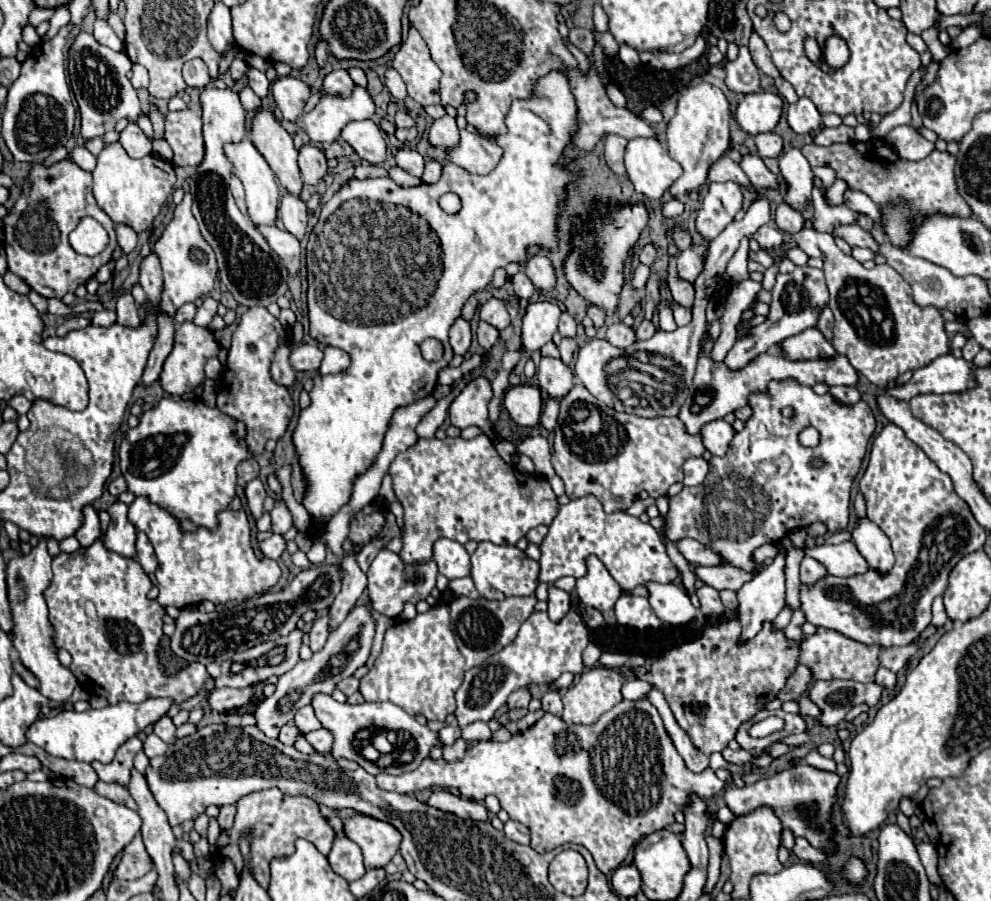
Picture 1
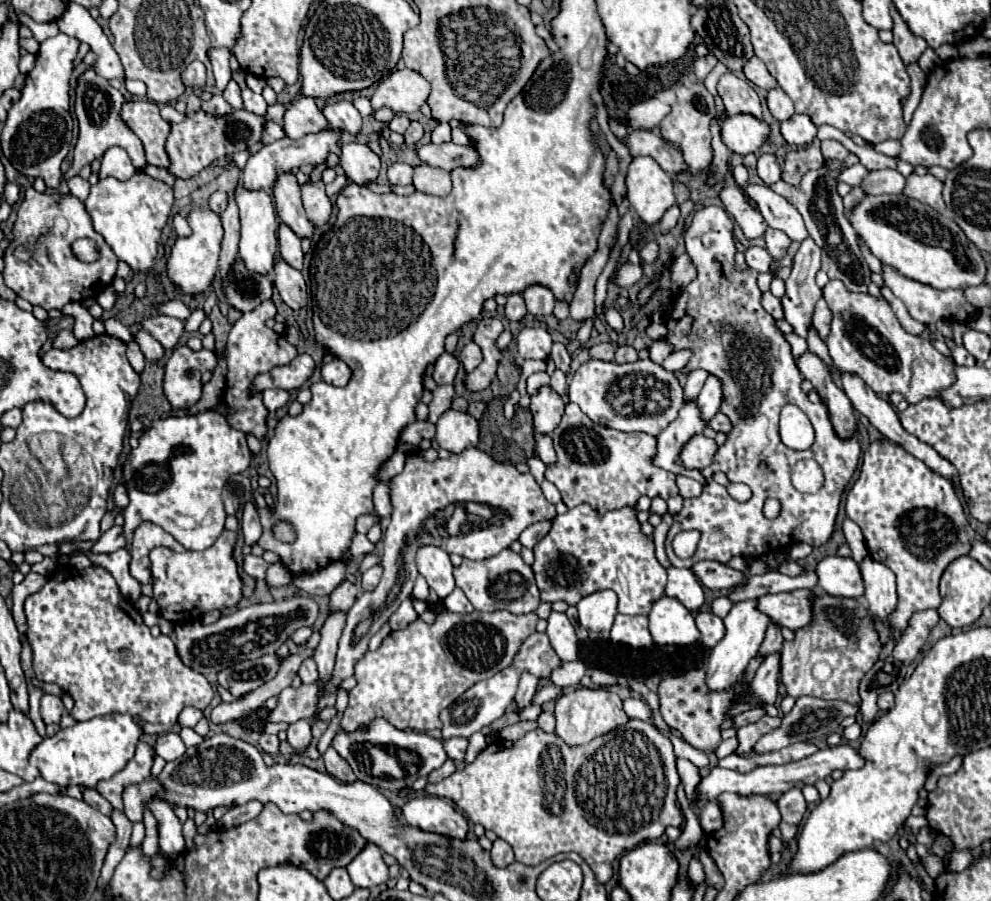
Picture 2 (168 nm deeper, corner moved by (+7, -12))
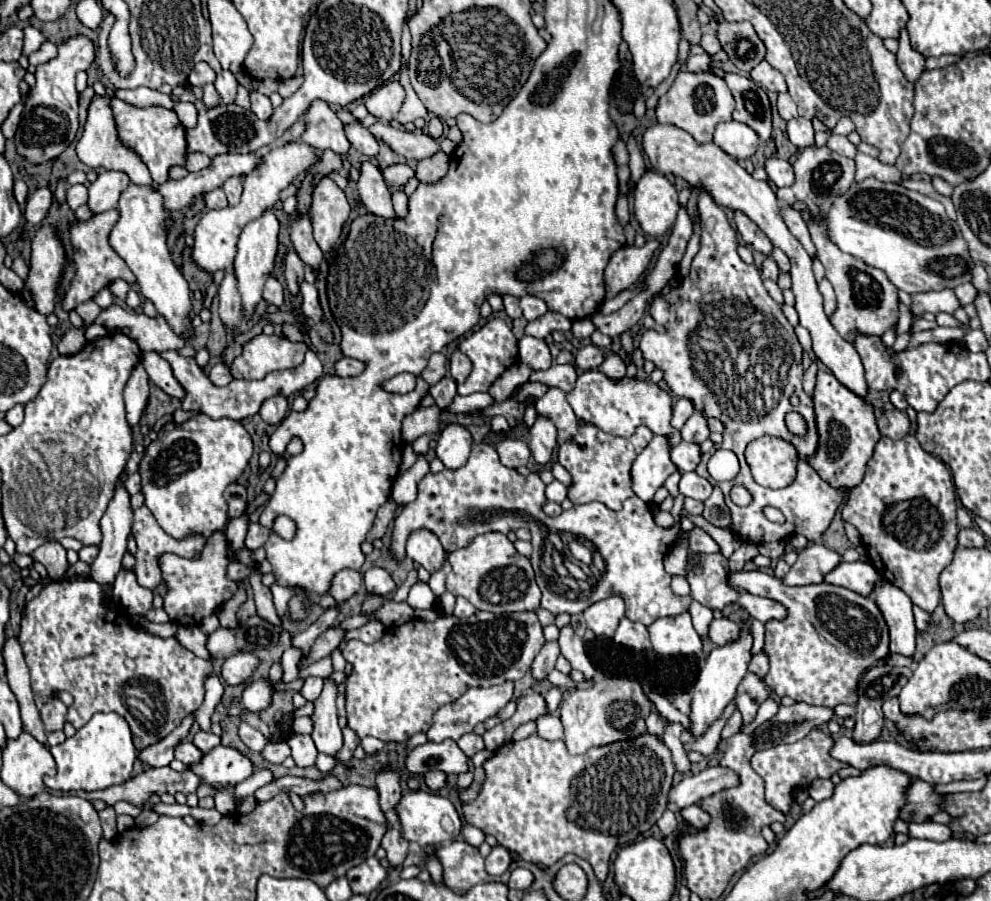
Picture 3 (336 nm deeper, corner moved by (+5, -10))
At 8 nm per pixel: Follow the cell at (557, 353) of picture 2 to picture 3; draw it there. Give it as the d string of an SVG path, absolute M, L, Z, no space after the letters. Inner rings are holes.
M553 363L551 369L545 369L545 371L535 371L531 373L529 381L537 381L537 383L543 383L547 387L559 387L561 391L571 391L575 387L575 381L577 381L577 373L575 373L575 367L571 363L567 365L557 365Z

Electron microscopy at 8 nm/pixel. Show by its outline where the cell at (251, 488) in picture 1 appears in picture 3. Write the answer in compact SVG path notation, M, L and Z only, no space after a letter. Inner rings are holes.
M249 523L249 531L247 531L247 539L245 539L247 549L255 551L255 549L263 547L265 541L269 539L269 533L271 533L271 531L265 529L263 525L259 525L259 523Z

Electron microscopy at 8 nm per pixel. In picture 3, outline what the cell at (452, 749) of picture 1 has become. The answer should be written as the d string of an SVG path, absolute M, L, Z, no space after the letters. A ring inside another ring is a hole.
M427 771L427 773L425 773L425 783L427 783L427 787L433 789L433 791L441 789L441 787L445 785L445 781L447 781L447 775L445 775L443 771Z

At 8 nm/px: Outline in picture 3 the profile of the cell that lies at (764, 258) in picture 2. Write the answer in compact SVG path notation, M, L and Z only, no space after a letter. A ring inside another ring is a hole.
M767 257L767 259L763 261L761 273L763 273L763 277L767 277L767 279L771 279L771 281L777 281L777 277L779 277L779 267L775 265L775 261L773 261L771 257Z

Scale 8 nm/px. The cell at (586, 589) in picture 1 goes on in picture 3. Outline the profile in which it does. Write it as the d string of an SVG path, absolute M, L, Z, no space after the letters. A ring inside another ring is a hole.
M607 597L599 603L593 603L583 613L587 627L599 637L613 637L619 621L625 617L625 605L621 597Z

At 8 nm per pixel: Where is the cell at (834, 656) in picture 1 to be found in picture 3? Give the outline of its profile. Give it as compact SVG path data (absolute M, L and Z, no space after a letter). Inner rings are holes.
M739 571L733 573L729 581L753 595L769 597L787 609L783 621L765 623L763 653L771 665L765 677L769 689L779 697L789 695L809 705L855 705L859 677L889 655L889 629L871 597L829 583L789 587L775 575L761 571Z

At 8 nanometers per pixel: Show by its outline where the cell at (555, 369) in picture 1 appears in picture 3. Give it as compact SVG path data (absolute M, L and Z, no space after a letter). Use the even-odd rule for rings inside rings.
M537 417L529 435L531 435L529 449L531 449L533 459L537 461L539 467L547 467L553 461L553 451L557 449L557 429L555 429L555 425L545 417Z

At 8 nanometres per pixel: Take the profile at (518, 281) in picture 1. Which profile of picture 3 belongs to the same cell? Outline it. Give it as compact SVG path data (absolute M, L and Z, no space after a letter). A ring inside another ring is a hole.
M503 295L503 307L505 307L505 313L509 315L509 319L521 317L521 307L519 307L519 299L517 297Z

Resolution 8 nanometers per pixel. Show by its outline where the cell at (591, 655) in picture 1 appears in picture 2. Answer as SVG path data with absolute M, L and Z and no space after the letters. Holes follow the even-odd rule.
M571 661L565 663L565 667L561 667L561 671L553 671L551 681L557 687L569 687L569 685L579 685L579 681L583 679L587 667L583 665L583 661Z

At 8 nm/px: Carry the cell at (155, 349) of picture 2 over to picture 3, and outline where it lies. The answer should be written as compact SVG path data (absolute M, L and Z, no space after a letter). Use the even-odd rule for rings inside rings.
M145 353L143 355L143 367L145 367L149 379L157 387L161 387L167 395L177 397L177 399L183 399L185 397L185 389L175 379L175 375L171 371L171 365L165 359L161 359L157 353Z

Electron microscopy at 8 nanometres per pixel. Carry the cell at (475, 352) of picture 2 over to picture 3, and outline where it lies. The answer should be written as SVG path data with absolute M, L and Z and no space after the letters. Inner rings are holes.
M455 351L449 359L449 371L451 371L451 377L457 381L457 383L463 383L467 379L467 375L471 373L471 361L467 361L467 357L463 357L463 353Z

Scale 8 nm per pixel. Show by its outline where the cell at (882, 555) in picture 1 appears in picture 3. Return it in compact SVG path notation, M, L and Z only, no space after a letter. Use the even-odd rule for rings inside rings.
M881 579L881 583L875 585L873 599L879 605L889 633L891 633L891 653L913 657L915 653L915 621L911 611L911 599L893 583L887 583Z

